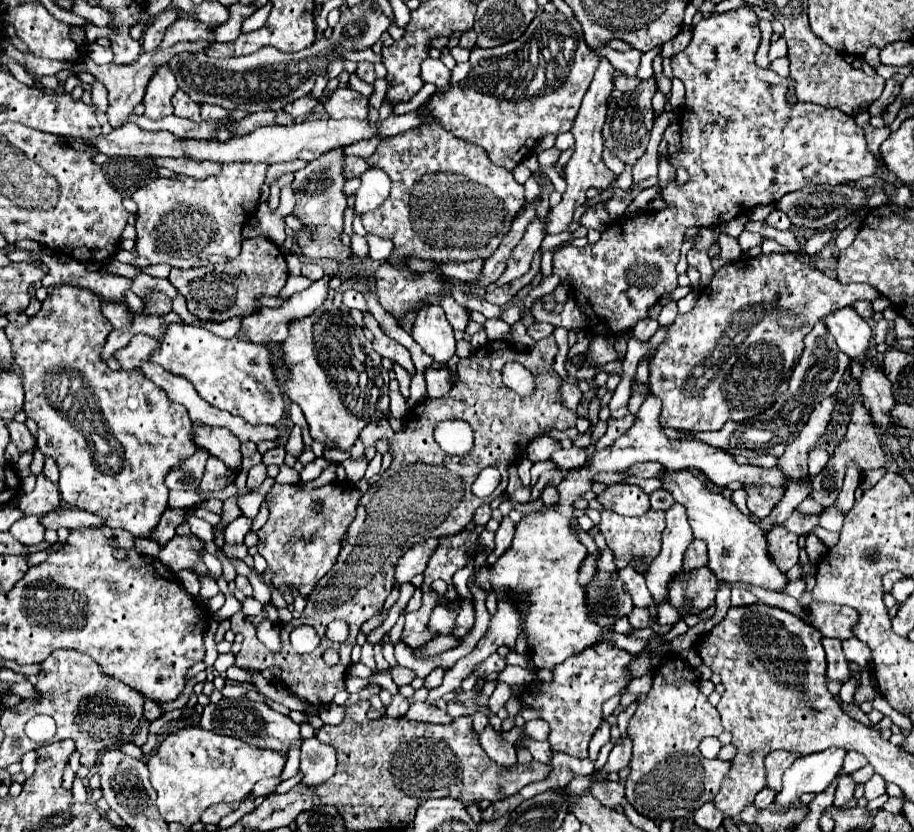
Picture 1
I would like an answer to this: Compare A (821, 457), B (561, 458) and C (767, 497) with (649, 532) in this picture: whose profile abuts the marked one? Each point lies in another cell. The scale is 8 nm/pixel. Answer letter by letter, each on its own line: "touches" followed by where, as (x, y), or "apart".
A: apart
B: apart
C: apart

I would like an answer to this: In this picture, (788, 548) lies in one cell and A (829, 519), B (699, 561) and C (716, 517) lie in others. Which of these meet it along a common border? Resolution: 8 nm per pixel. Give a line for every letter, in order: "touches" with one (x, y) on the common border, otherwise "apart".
A: apart
B: apart
C: touches (770, 557)

